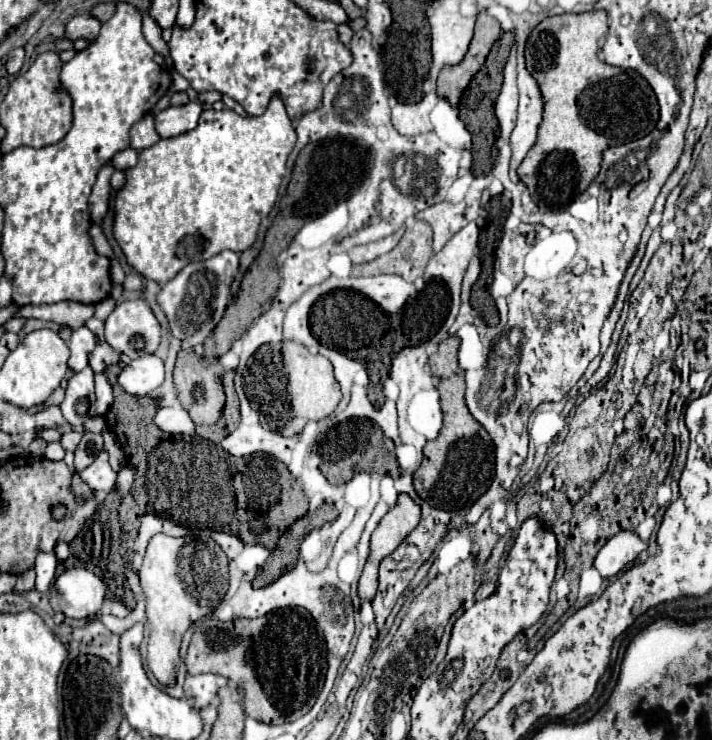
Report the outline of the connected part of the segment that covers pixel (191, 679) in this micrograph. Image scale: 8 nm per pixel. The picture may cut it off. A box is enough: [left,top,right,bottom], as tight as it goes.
[183,674,217,710]

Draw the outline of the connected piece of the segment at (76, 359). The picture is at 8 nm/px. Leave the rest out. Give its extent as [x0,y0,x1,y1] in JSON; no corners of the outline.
[67,326,97,372]

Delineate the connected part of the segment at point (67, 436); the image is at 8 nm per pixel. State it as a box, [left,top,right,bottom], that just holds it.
[59,430,81,452]

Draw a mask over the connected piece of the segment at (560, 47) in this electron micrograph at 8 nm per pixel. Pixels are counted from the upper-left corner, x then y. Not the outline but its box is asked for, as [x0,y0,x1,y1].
[517,10,659,210]

